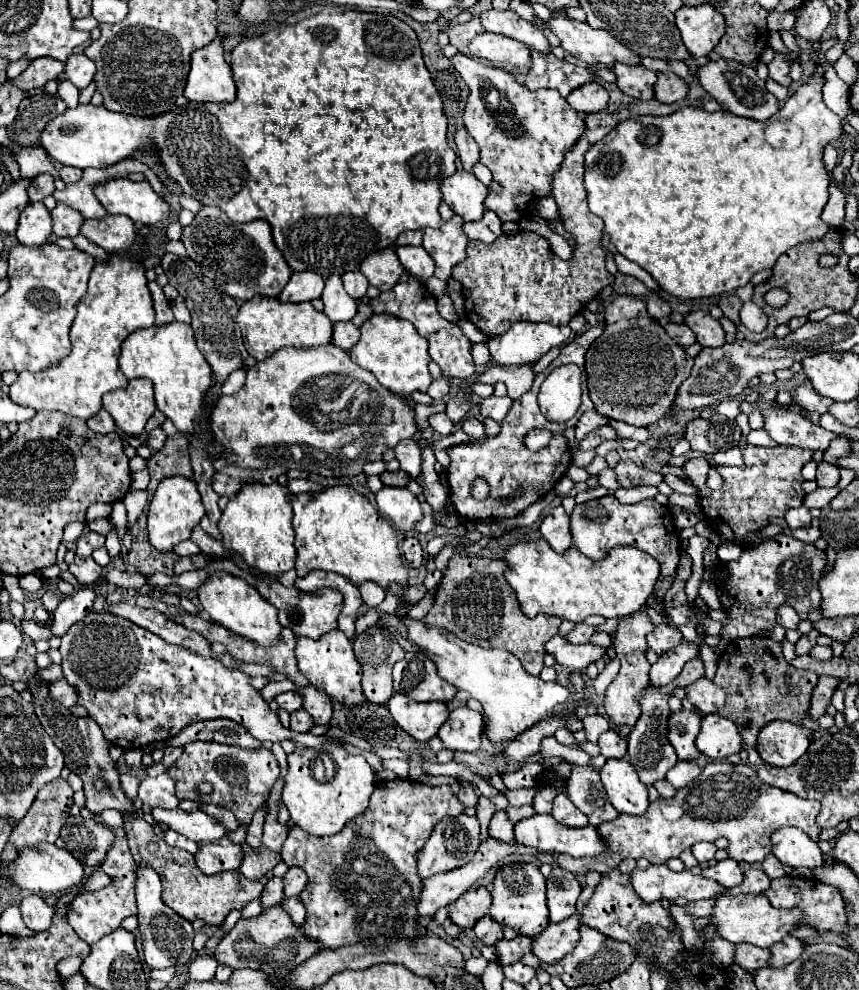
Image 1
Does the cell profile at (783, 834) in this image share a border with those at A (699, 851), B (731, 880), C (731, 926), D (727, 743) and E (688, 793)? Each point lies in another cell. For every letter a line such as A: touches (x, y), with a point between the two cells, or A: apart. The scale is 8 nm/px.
A: apart
B: apart
C: apart
D: apart
E: touches (790, 827)

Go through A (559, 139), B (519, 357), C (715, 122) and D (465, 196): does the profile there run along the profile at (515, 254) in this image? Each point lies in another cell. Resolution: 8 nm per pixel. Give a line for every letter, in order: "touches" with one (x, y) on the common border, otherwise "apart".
A: touches (560, 163)
B: touches (530, 321)
C: touches (587, 191)
D: apart

